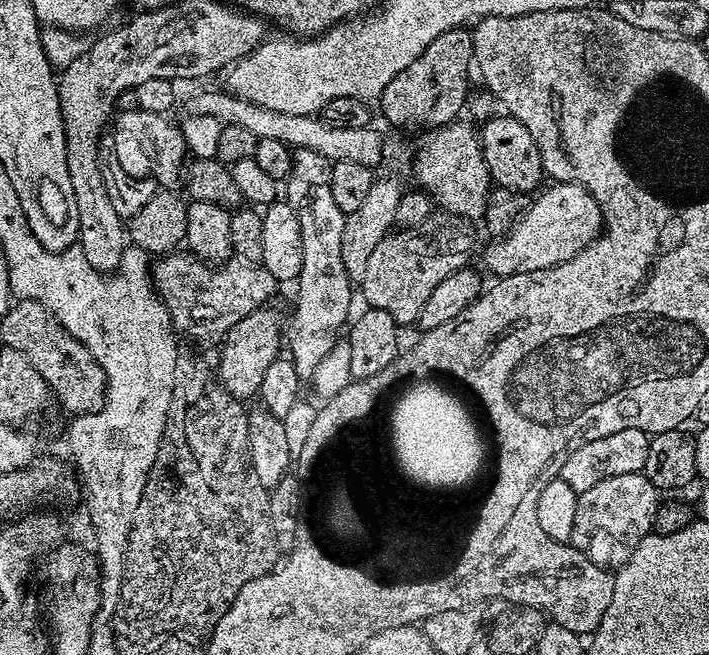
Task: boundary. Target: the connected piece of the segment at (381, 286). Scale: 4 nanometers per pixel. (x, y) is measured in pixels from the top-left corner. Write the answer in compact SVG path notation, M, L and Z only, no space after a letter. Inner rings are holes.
M393 230L389 232L386 238L382 238L382 242L378 242L378 247L374 249L374 254L370 254L370 263L366 265L366 274L362 281L364 287L364 304L370 308L378 310L386 310L386 314L390 314L390 318L396 320L397 325L405 326L404 324L415 325L422 314L422 306L426 306L426 302L430 299L430 294L434 294L434 289L438 286L438 282L442 282L442 278L446 278L451 272L456 272L460 268L465 267L469 263L468 252L464 248L460 248L460 240L456 236L447 236L444 232L432 232L429 236L418 236L422 234L413 234L408 230Z

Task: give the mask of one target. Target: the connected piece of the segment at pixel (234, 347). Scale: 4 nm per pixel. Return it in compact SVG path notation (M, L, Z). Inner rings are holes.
M272 306L259 308L254 314L246 314L242 322L238 322L228 331L220 348L220 366L218 380L237 400L248 402L248 399L259 393L266 370L281 355L282 328L280 332L280 316Z

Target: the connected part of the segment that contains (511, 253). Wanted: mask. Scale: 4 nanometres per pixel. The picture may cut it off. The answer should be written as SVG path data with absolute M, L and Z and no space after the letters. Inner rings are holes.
M556 182L551 186L553 188L545 187L529 203L523 216L506 235L499 237L492 242L496 244L485 250L484 264L493 272L493 277L553 268L574 258L574 254L590 246L590 242L599 237L604 227L604 210L600 201L595 200L583 184Z

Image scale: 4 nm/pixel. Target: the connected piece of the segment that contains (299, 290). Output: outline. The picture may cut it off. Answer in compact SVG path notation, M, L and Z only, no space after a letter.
M297 147L292 158L292 175L286 181L287 203L298 214L298 224L302 226L302 270L295 285L296 313L292 316L292 329L286 332L286 344L292 347L290 359L304 378L311 377L322 358L341 339L353 315L354 282L342 266L342 230L346 213L338 210L334 190L330 190L332 166L333 161L322 154Z

